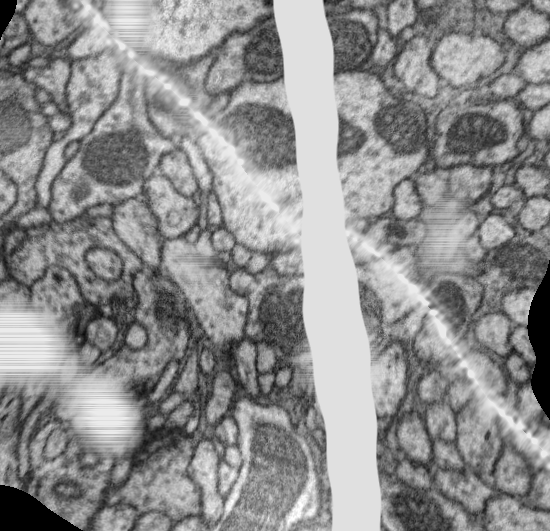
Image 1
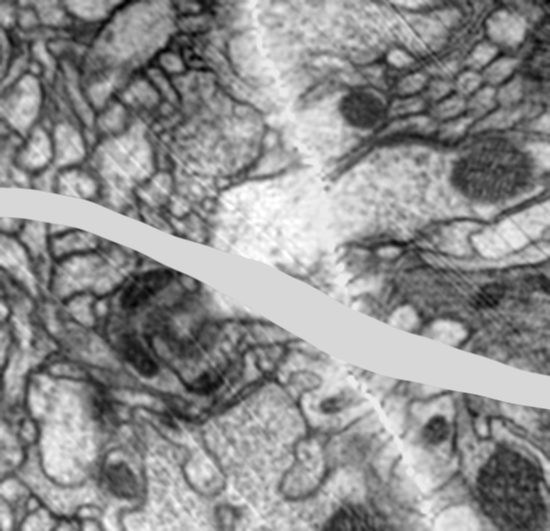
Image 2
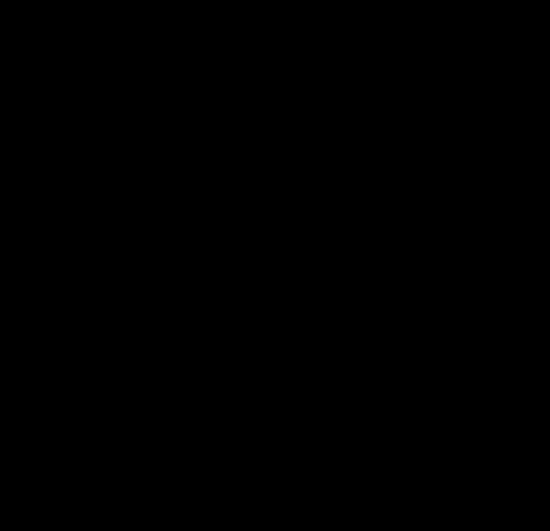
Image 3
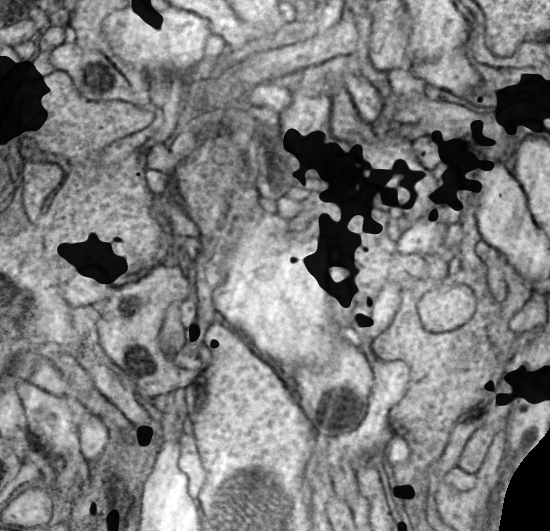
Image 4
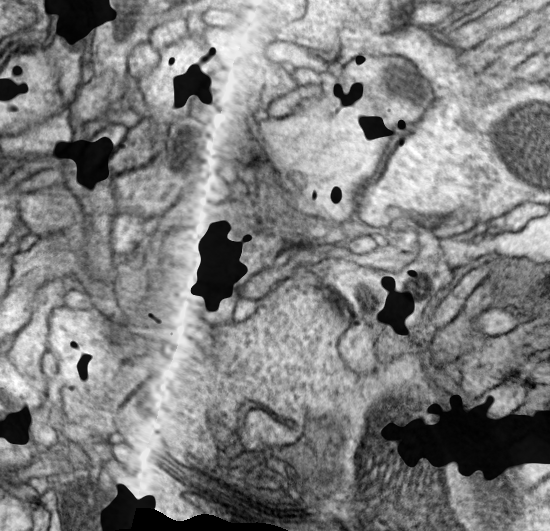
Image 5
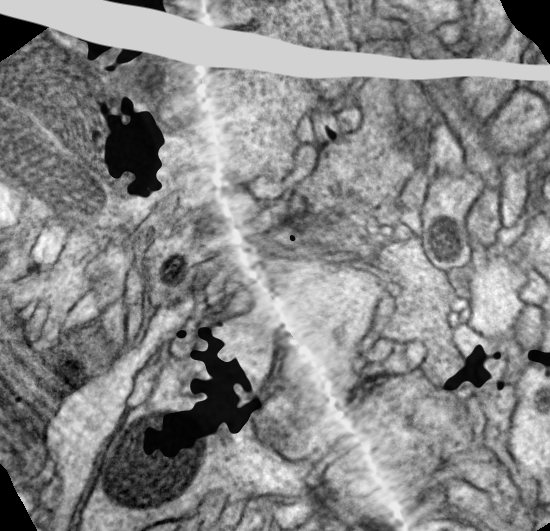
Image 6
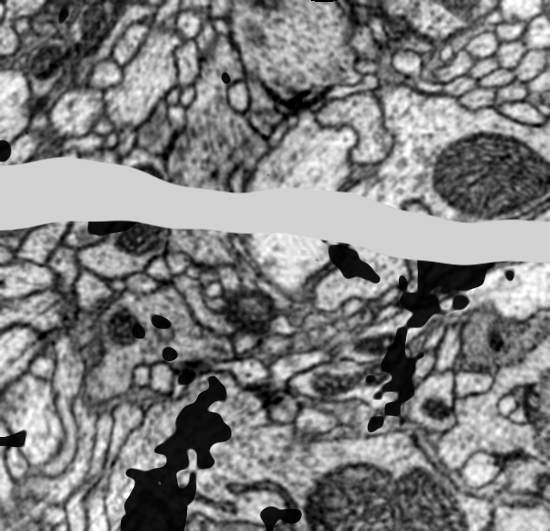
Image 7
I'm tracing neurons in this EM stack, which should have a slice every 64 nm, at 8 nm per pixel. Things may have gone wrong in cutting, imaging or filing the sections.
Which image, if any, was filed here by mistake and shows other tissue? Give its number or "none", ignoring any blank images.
1

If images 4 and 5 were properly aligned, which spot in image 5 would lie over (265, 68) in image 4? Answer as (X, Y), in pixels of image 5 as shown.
(92, 249)

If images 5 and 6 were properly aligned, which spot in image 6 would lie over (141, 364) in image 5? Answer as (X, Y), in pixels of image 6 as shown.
(361, 13)

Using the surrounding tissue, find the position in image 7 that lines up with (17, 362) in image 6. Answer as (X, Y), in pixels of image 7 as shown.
(544, 376)

